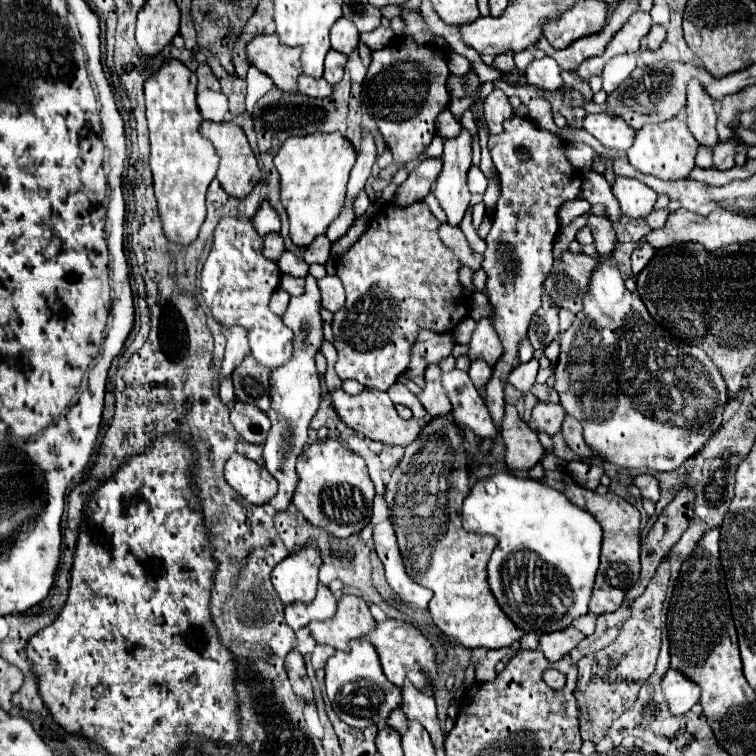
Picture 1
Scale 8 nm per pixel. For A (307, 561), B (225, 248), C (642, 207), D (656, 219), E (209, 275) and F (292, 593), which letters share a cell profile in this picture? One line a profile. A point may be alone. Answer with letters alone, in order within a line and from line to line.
A F
B E
C
D

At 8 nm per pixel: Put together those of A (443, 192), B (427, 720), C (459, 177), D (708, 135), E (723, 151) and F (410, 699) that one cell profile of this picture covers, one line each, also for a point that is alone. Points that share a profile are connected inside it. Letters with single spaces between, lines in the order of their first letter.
A C
B F
D
E

